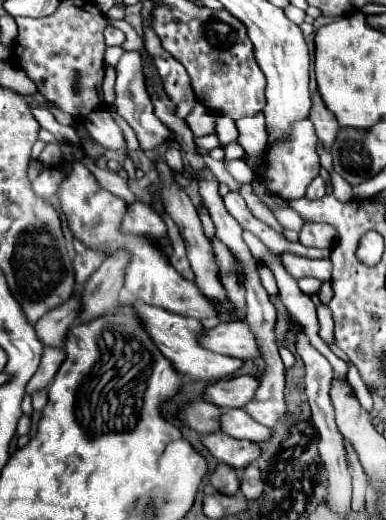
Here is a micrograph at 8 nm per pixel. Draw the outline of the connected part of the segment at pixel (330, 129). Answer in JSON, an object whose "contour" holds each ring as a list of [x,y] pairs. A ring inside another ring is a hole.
{"contour":[[[319,95],[313,97],[313,107],[311,107],[309,119],[315,125],[315,133],[317,133],[319,141],[323,143],[323,147],[329,149],[333,145],[337,133],[339,133],[339,123],[335,121],[335,115],[323,105],[323,101],[321,101]]]}

